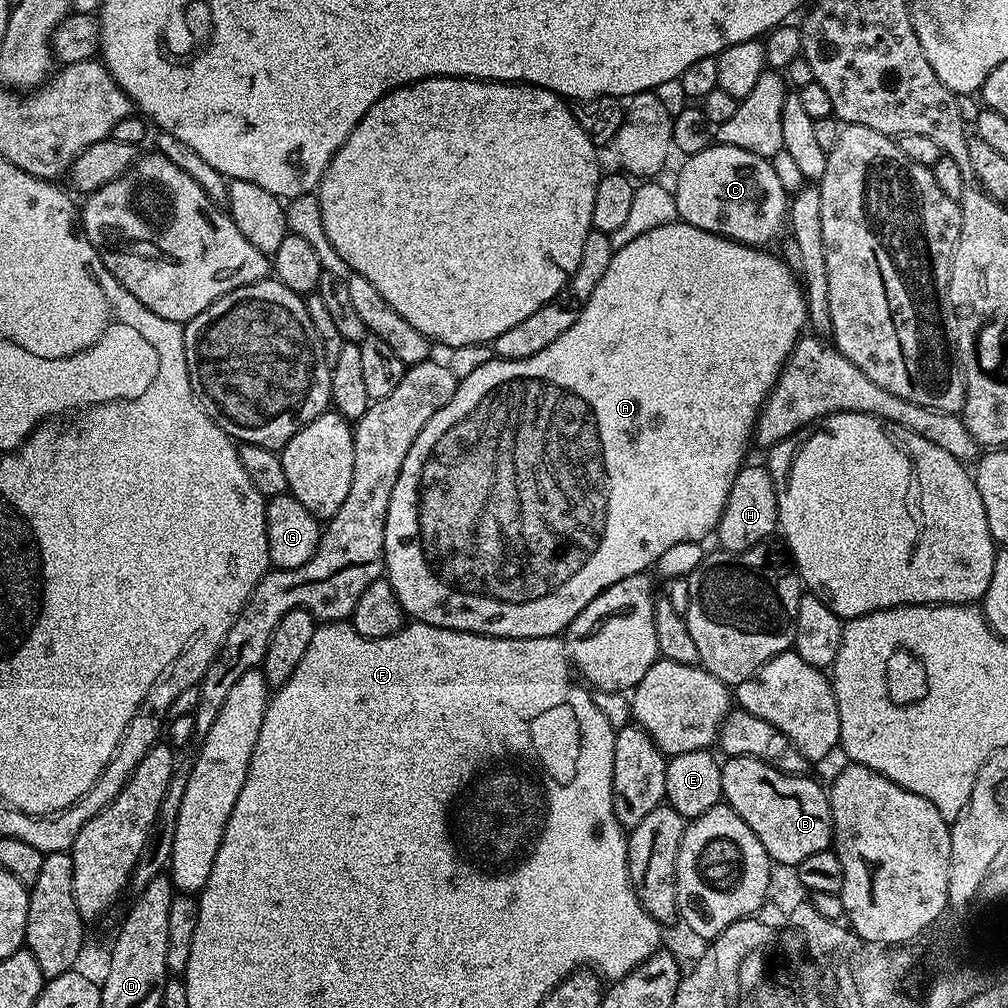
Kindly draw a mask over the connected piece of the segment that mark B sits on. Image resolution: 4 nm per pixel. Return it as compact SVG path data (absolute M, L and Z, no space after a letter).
M749 756L727 757L721 763L720 773L724 791L723 799L728 807L738 813L742 822L746 822L746 826L750 826L750 830L754 830L758 842L762 842L762 846L766 850L769 861L798 865L806 858L810 858L810 854L829 851L830 845L833 843L832 811L828 805L828 793L825 785L822 786L818 781L811 780L811 775L791 776L776 768L771 768L758 758Z

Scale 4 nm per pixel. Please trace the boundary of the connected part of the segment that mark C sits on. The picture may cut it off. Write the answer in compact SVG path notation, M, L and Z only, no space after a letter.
M713 142L706 150L687 157L683 163L674 183L676 214L683 223L736 240L739 244L768 246L771 240L781 239L780 231L785 231L788 218L790 194L782 182L778 182L778 174L774 174L769 157L750 154L750 150L738 150L738 146Z

